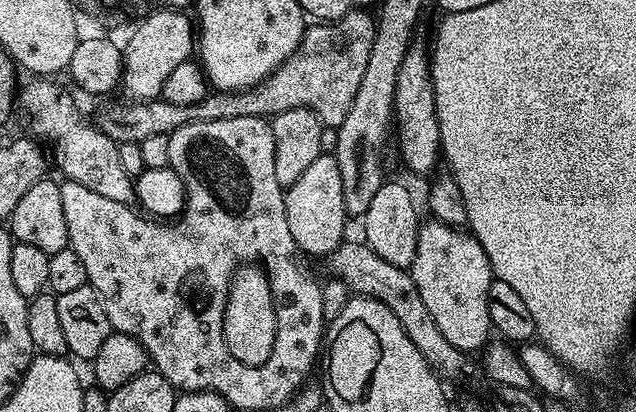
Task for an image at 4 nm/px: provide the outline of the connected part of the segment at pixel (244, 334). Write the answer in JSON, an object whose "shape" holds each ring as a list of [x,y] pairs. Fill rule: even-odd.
{"shape":[[[244,267],[232,278],[228,287],[228,302],[224,308],[224,338],[226,347],[238,363],[258,367],[270,358],[275,343],[277,318],[274,316],[272,286],[267,276],[256,267]]]}

